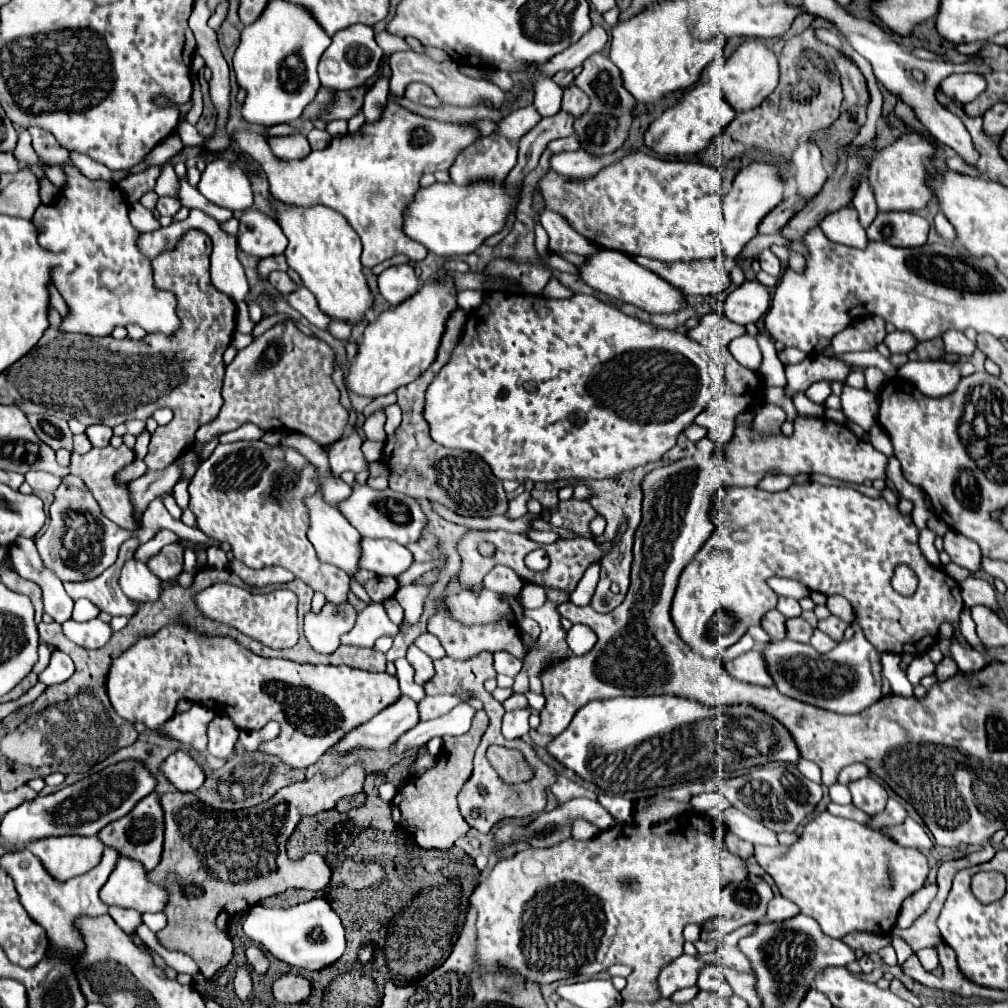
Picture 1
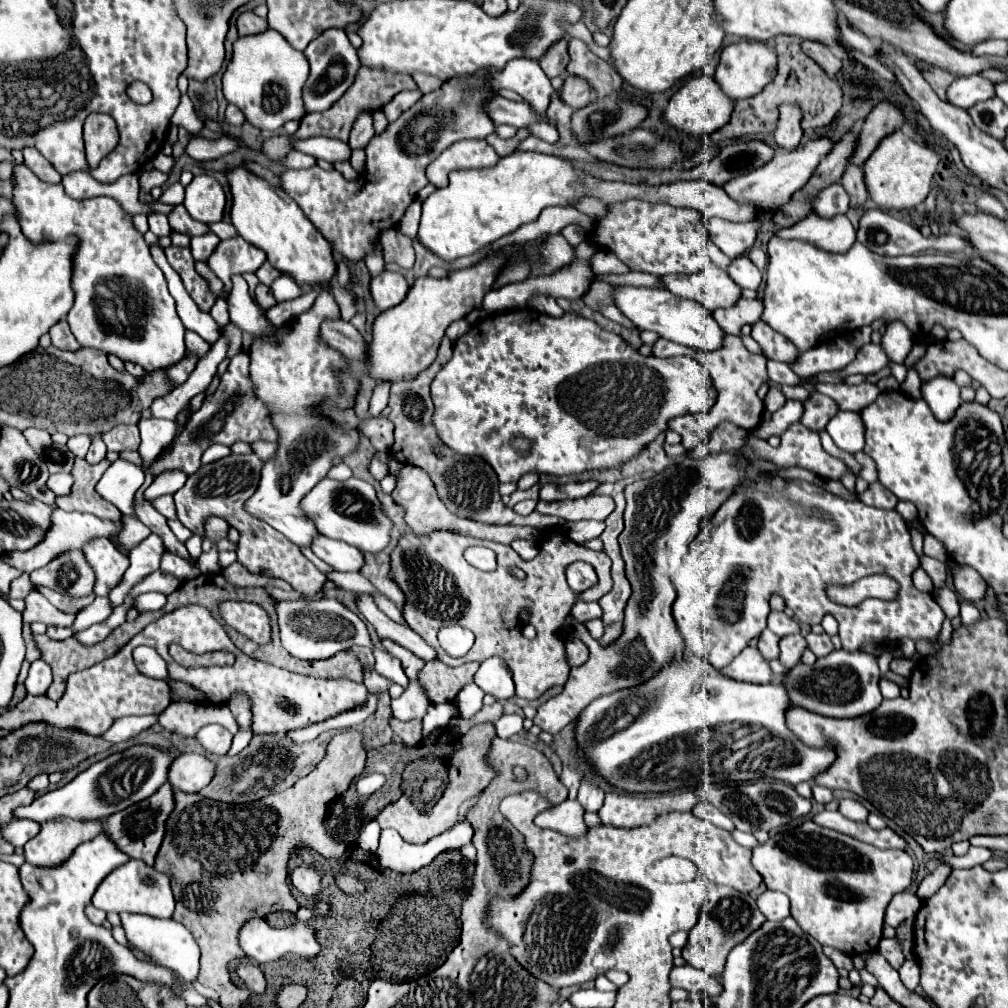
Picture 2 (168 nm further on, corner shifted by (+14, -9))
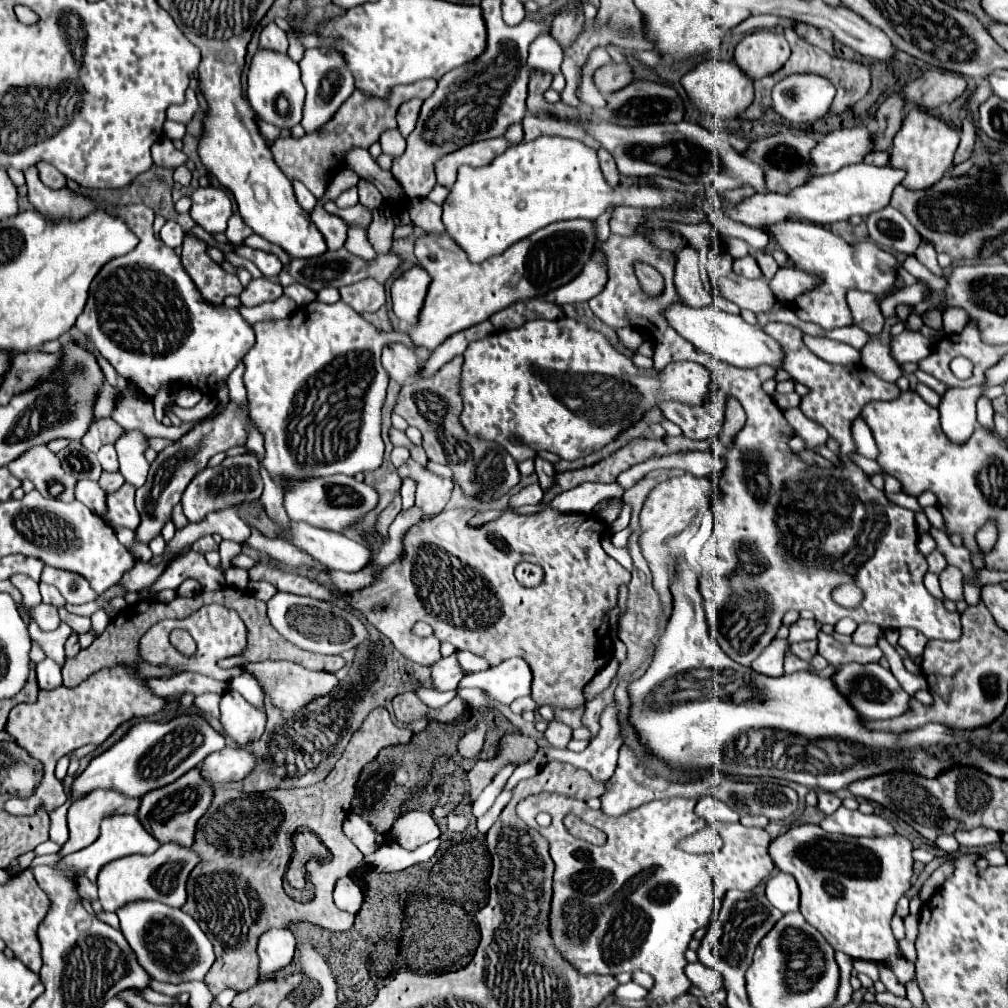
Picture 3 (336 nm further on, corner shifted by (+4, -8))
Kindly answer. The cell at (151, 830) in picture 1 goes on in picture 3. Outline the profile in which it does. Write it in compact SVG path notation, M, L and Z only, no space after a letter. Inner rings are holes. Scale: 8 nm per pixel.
M200 769L188 771L178 781L170 783L168 787L160 787L158 791L150 791L142 797L142 805L138 809L138 819L142 825L160 841L160 843L182 843L192 845L194 843L194 829L198 825L198 819L206 815L210 809L210 799L214 797L214 787L202 777Z

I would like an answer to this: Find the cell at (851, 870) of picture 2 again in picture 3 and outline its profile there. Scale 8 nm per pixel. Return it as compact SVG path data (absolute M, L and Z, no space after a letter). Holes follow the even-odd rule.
M798 825L792 827L786 835L778 837L770 845L770 855L774 865L790 873L800 885L800 913L804 919L816 927L834 951L842 951L852 959L864 959L874 963L890 963L894 967L896 979L906 985L914 981L914 963L904 961L904 955L898 947L898 941L892 935L890 919L894 915L898 899L910 889L912 879L912 843L908 837L896 833L888 837L846 837L824 831L820 825Z

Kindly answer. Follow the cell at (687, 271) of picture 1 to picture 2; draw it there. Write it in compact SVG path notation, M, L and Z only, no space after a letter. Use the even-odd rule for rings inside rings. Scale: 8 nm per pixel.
M708 266L696 274L672 274L660 278L662 286L680 298L694 300L714 312L716 308L728 308L740 298L740 288L730 276L718 268Z

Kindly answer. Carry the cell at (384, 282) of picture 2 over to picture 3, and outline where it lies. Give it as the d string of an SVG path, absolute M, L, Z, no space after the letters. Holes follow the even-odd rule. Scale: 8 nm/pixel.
M412 267L394 281L390 295L394 313L402 321L402 325L412 327L418 323L418 315L424 305L430 281L432 279L428 271L422 267Z

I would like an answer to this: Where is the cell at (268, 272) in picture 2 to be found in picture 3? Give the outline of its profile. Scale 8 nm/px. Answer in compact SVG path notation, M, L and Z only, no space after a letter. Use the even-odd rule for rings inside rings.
M344 247L338 249L338 251L326 251L324 255L318 255L318 257L310 257L310 259L294 259L288 267L288 273L296 277L298 283L310 287L312 291L320 291L324 287L346 287L346 285L352 285L356 281L362 281L362 279L368 279L368 277L374 277L378 283L386 283L392 273L400 267L402 263L402 257L394 251L390 251L388 255L376 255L376 259L372 261L362 261L358 259L358 255L350 255Z

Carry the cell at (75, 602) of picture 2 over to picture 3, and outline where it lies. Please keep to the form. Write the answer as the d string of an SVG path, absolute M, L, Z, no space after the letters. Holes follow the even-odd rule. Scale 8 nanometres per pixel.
M40 583L40 593L42 593L42 601L44 603L50 603L50 605L56 605L56 607L62 607L64 601L62 601L62 595L60 591L56 591L52 585L46 585L46 583Z

